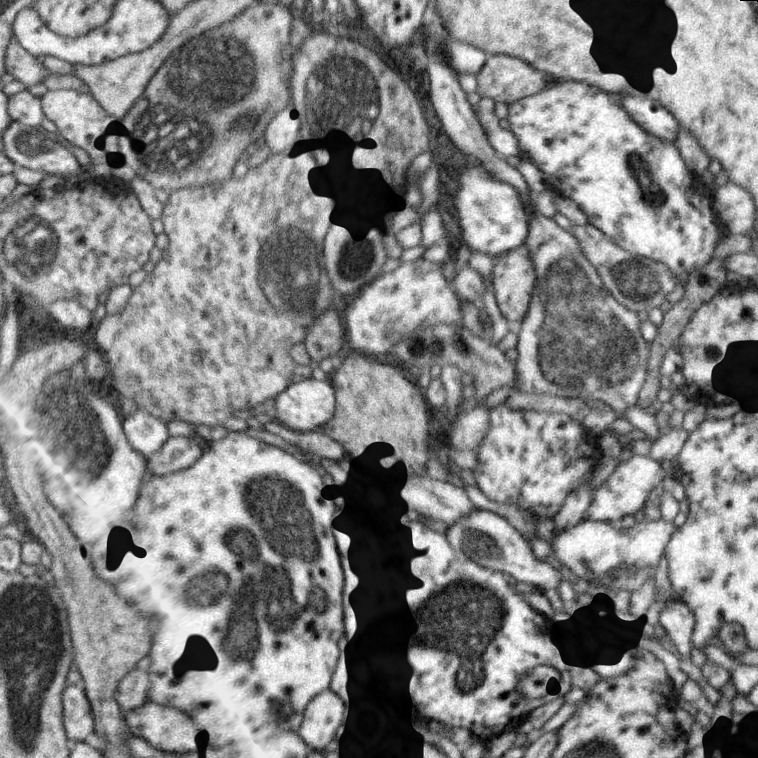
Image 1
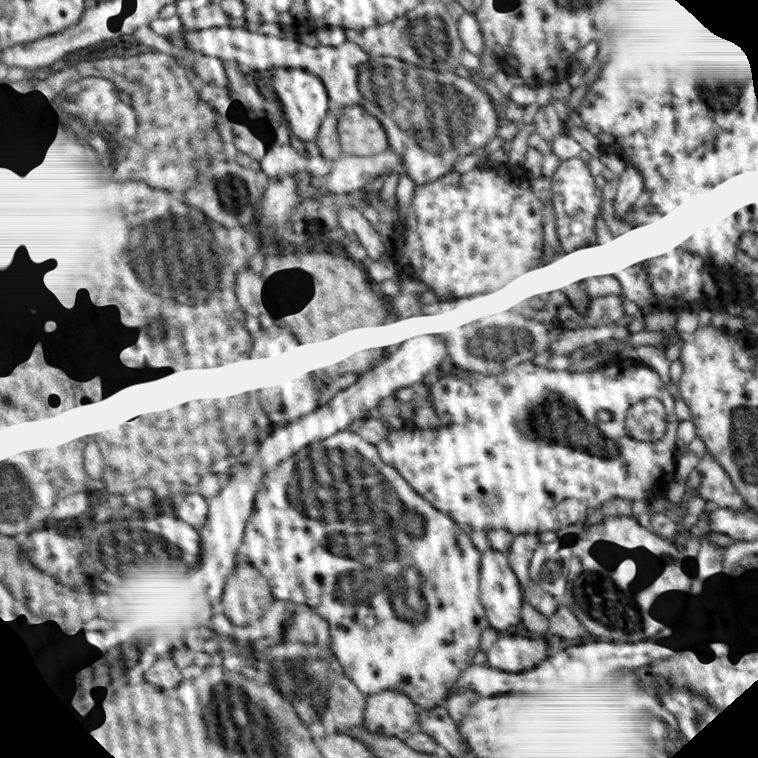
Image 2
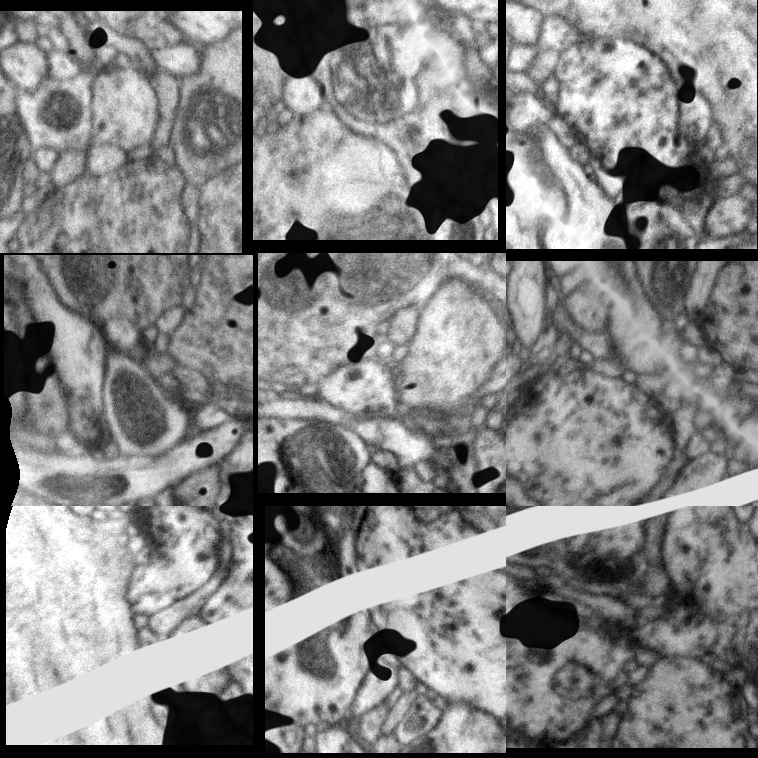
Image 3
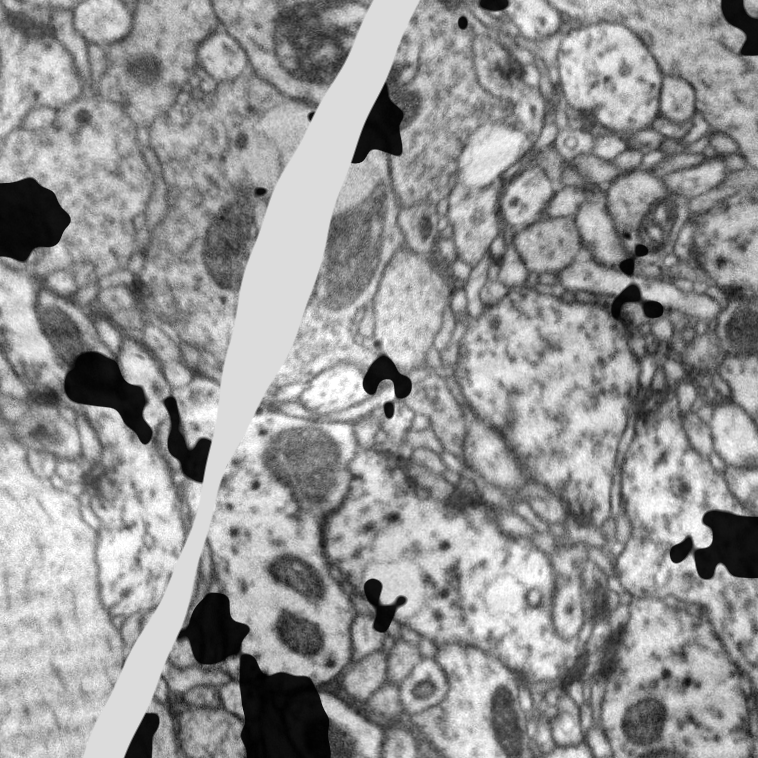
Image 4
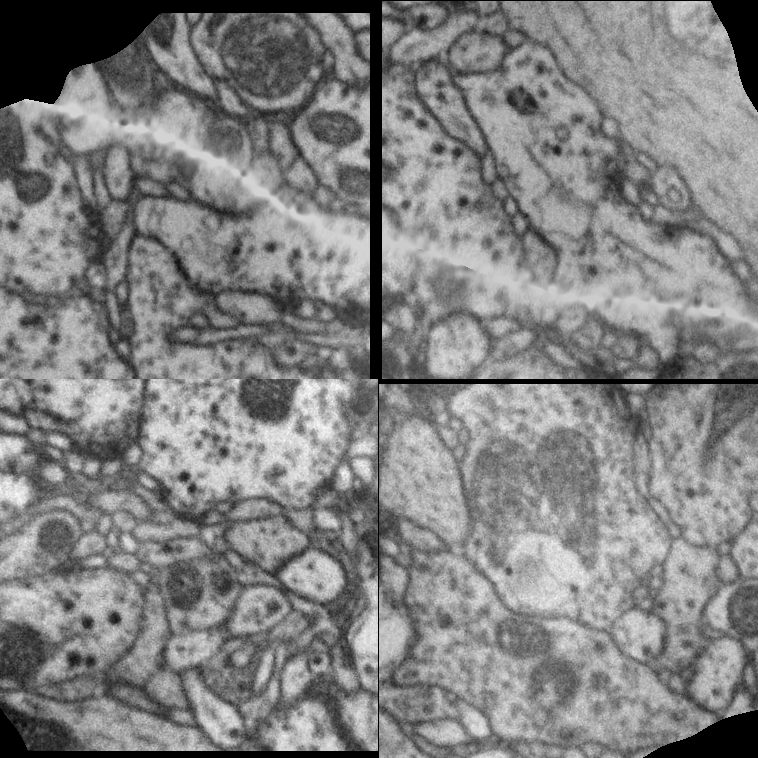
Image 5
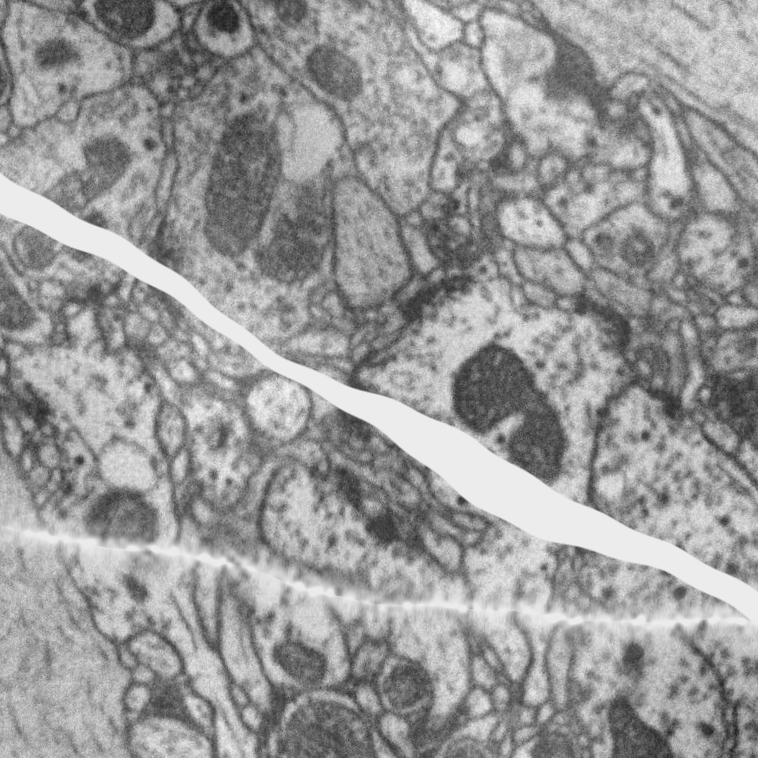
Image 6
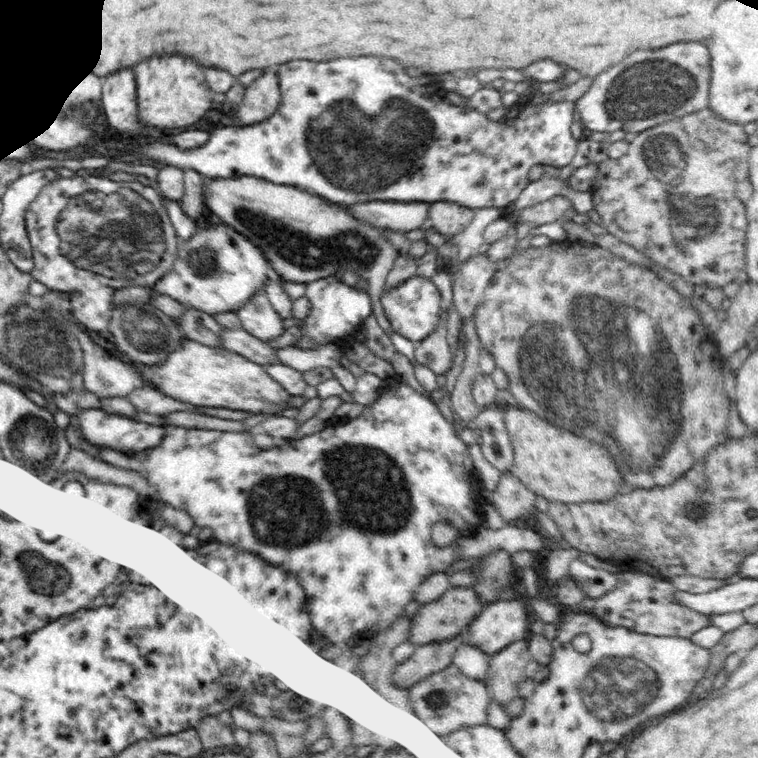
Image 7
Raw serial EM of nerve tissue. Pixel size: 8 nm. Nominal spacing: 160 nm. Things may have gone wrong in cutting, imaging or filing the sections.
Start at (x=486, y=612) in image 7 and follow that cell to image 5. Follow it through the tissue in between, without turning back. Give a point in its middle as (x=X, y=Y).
(x=310, y=574)

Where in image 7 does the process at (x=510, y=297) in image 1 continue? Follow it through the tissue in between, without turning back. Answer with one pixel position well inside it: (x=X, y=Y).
(x=457, y=609)

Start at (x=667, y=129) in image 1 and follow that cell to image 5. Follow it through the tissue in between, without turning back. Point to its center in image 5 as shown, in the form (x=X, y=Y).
(x=222, y=723)

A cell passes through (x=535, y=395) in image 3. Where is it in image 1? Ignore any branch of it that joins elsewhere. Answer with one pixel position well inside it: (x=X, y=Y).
(x=536, y=461)

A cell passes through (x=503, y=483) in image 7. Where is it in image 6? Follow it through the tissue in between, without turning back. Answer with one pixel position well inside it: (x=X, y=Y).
(x=423, y=257)

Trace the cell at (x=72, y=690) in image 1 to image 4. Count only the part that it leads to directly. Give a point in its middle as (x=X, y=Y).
(x=179, y=681)

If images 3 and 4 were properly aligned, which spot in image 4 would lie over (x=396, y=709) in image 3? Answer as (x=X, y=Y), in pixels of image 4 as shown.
(x=390, y=674)

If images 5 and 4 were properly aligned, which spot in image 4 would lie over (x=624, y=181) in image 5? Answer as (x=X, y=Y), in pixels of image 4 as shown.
(x=79, y=463)

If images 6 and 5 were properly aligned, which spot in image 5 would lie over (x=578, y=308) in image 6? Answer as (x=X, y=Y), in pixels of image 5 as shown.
(x=219, y=503)

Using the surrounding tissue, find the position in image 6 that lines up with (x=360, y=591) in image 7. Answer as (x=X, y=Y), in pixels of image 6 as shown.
(x=572, y=355)

